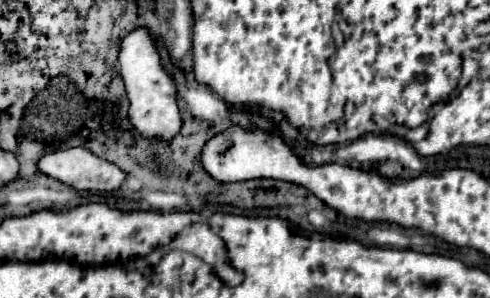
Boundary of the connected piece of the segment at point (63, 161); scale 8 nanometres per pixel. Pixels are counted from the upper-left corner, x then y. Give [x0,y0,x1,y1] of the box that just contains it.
[38,147,125,193]

